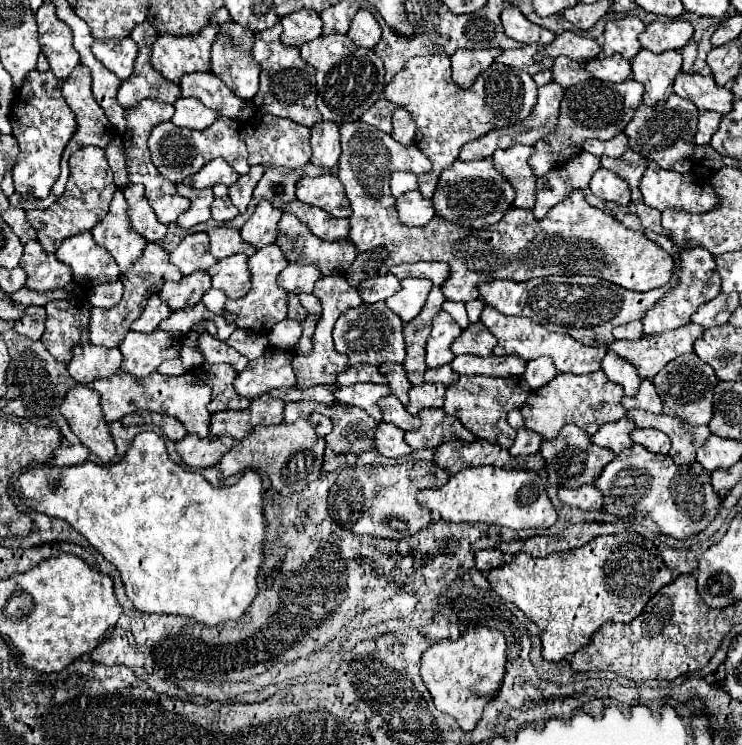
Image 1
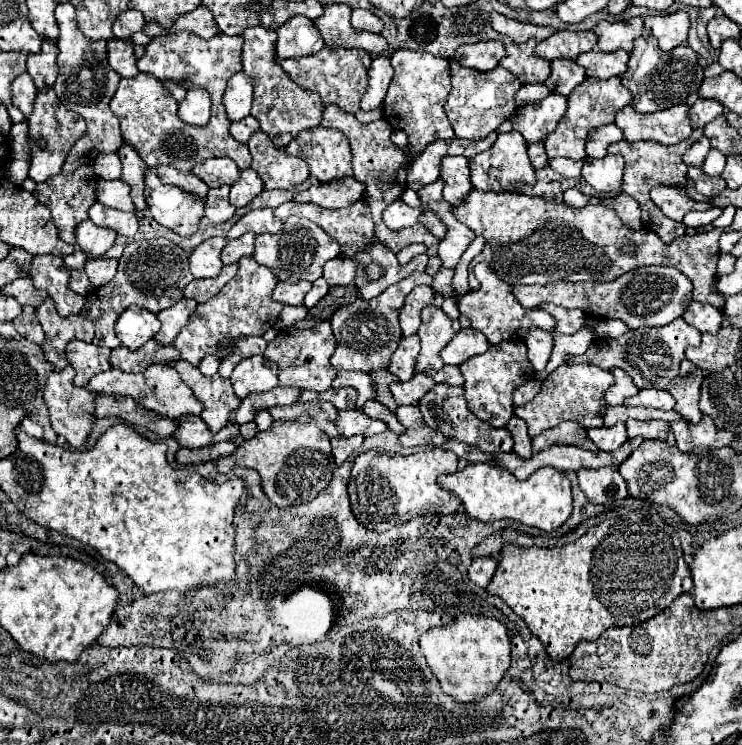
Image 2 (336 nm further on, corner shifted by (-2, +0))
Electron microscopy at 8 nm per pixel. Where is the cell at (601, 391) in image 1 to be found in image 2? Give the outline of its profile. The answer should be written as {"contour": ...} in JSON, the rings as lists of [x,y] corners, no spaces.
{"contour":[[[591,363],[561,365],[555,373],[551,373],[543,381],[539,395],[521,407],[515,407],[513,413],[527,423],[529,437],[535,437],[541,431],[555,427],[559,421],[575,421],[583,429],[601,427],[603,425],[601,413],[605,411],[605,391],[609,389],[611,383],[613,383],[611,371],[599,369],[597,365]]]}

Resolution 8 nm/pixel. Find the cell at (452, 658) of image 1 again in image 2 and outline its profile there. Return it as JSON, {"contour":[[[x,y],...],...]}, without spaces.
{"contour":[[[459,615],[451,625],[433,627],[419,639],[429,669],[441,683],[441,689],[453,699],[467,703],[489,695],[511,663],[511,643],[507,627],[485,615]]]}

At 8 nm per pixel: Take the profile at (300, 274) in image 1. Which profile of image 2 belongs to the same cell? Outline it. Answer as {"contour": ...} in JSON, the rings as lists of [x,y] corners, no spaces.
{"contour":[[[299,281],[299,283],[277,283],[273,289],[273,299],[283,303],[283,305],[303,305],[303,297],[311,289],[309,281]]]}

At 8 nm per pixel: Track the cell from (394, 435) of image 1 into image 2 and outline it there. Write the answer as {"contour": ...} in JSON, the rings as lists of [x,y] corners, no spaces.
{"contour":[[[351,409],[351,411],[337,411],[337,431],[343,437],[351,435],[375,435],[387,431],[387,425],[383,421],[375,421],[367,417],[361,409]]]}

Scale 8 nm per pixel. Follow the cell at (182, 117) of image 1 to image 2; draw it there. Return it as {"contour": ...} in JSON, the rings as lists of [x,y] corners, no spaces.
{"contour":[[[191,87],[179,103],[179,119],[189,125],[207,125],[211,115],[211,95],[199,87]]]}

